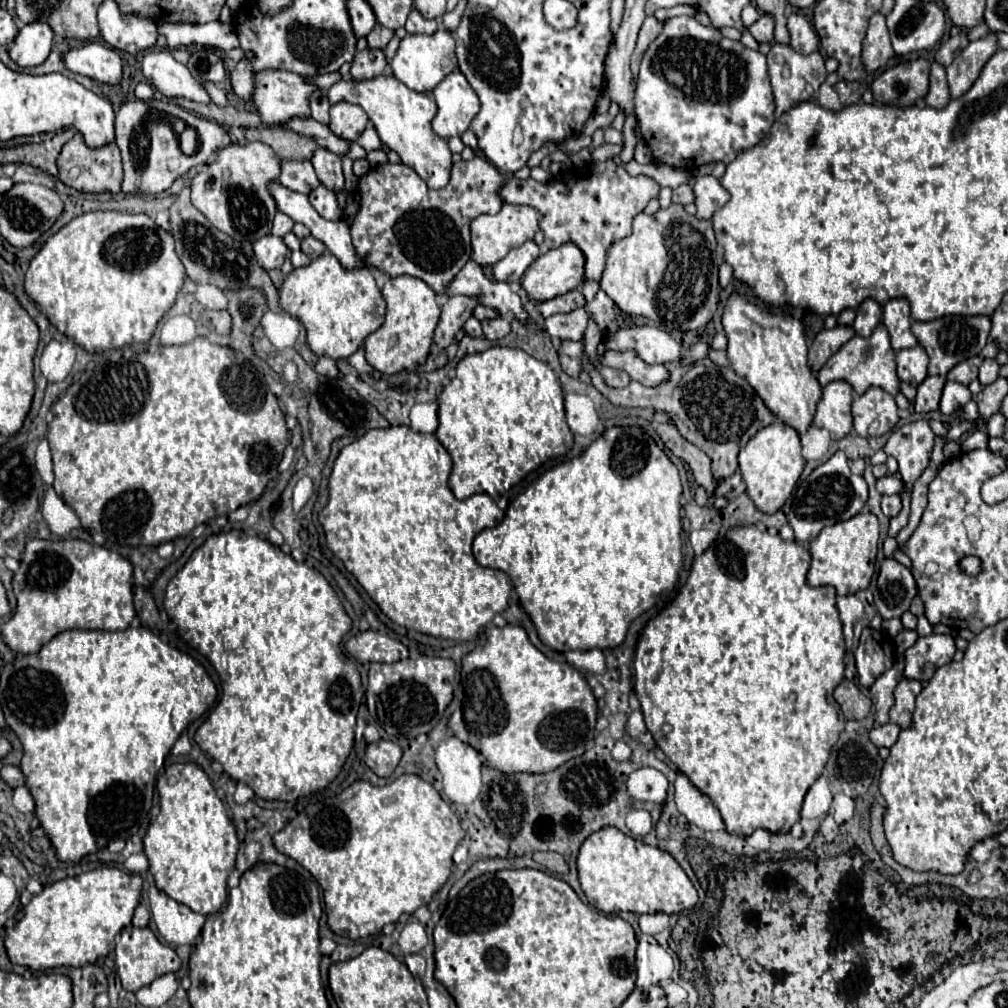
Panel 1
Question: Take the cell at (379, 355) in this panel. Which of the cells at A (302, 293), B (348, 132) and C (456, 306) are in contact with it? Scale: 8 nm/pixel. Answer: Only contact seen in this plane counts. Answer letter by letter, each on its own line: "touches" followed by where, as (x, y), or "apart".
A: touches (383, 320)
B: apart
C: touches (437, 324)

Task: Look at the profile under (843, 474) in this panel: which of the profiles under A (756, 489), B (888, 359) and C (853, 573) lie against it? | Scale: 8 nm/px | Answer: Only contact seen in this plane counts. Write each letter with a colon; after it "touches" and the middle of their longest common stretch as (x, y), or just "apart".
A: touches (794, 489)
B: apart
C: touches (835, 523)

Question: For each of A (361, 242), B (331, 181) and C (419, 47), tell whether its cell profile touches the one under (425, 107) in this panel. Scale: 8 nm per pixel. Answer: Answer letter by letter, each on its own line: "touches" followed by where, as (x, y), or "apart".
A: touches (425, 180)
B: apart
C: touches (409, 87)

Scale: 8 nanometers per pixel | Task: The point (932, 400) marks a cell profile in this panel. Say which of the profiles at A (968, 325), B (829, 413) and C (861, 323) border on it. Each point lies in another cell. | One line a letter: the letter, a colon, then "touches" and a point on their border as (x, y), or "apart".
A: touches (938, 375)
B: apart
C: apart

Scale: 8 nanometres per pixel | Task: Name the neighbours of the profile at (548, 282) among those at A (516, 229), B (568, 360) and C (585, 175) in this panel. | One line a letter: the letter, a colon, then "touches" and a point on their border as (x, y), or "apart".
A: apart
B: apart
C: touches (577, 247)

